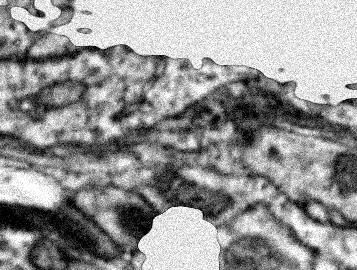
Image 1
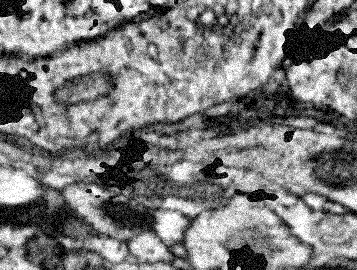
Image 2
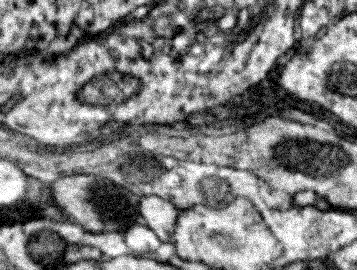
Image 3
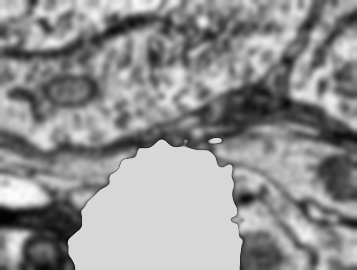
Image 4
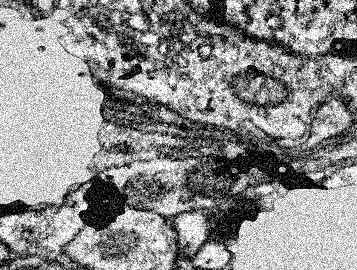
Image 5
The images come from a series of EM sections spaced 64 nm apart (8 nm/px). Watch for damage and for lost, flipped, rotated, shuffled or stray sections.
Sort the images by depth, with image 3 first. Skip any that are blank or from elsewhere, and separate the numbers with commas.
3, 5, 2, 4, 1

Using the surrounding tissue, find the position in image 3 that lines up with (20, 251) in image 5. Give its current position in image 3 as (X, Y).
(334, 257)

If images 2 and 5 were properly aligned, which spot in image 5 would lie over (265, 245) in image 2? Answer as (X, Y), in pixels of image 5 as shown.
(98, 244)

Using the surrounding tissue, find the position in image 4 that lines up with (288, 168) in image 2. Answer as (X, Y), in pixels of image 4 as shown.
(286, 172)

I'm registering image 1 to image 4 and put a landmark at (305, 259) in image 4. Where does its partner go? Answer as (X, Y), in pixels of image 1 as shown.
(296, 258)

